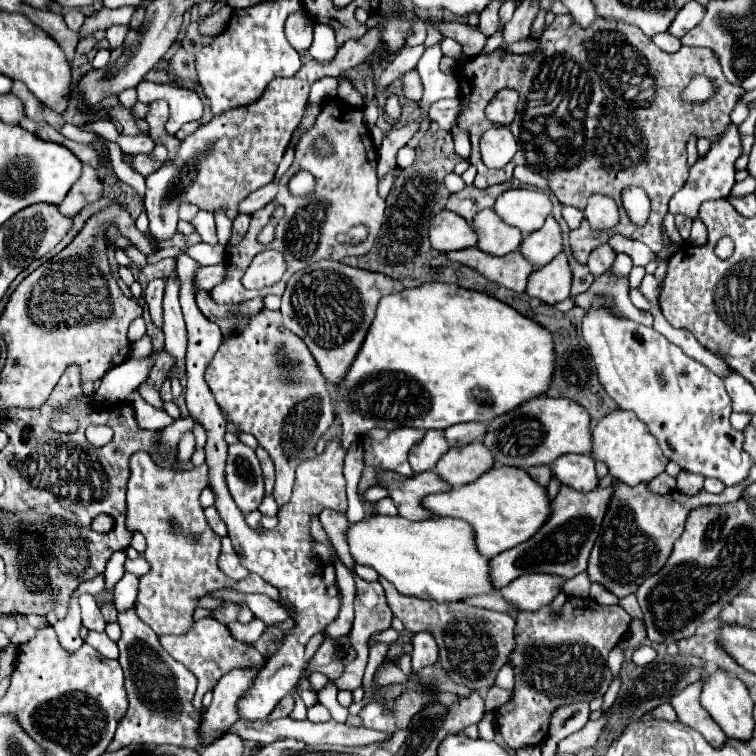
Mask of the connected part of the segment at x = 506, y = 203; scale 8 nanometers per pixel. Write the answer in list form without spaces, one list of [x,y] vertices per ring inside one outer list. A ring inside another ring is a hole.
[[[509,188],[495,200],[493,210],[503,222],[519,228],[523,236],[527,236],[543,226],[545,218],[551,214],[551,202],[541,190]]]

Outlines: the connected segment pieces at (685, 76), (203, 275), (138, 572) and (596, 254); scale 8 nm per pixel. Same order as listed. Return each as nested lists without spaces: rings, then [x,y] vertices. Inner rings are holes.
[[[561,14],[555,22],[545,30],[545,36],[539,40],[539,48],[535,54],[511,54],[501,52],[497,48],[489,54],[479,54],[469,58],[457,70],[459,78],[459,100],[463,110],[459,112],[457,126],[469,132],[471,138],[471,164],[477,168],[475,186],[487,188],[491,184],[507,182],[513,178],[513,168],[517,164],[525,164],[527,168],[545,176],[551,184],[551,192],[559,198],[561,204],[571,204],[579,210],[585,210],[587,198],[591,194],[607,194],[615,202],[621,202],[621,190],[625,186],[641,186],[651,198],[651,216],[645,226],[633,226],[625,222],[617,224],[617,232],[627,238],[639,240],[647,244],[655,254],[661,250],[661,220],[667,214],[669,198],[685,184],[689,164],[687,164],[687,140],[691,134],[705,136],[713,140],[723,132],[729,122],[729,112],[735,106],[735,100],[743,94],[741,88],[733,86],[725,80],[719,62],[713,58],[707,48],[691,48],[681,46],[679,52],[667,54],[659,50],[649,36],[645,36],[639,28],[597,18],[589,28],[579,28],[569,14]],[[527,66],[527,74],[521,74],[521,68]],[[705,74],[717,86],[713,98],[705,102],[685,102],[683,90],[697,76]],[[501,88],[515,88],[519,92],[519,110],[515,120],[509,124],[509,130],[517,138],[517,154],[503,168],[487,168],[481,162],[479,140],[491,124],[481,124],[485,120],[485,106],[493,98],[493,94]]]
[[[227,262],[203,266],[195,278],[195,288],[197,290],[211,290],[211,288],[215,288],[215,284],[219,284],[225,278],[225,274],[227,274]]]
[[[139,556],[137,560],[127,560],[125,562],[125,572],[131,572],[135,576],[143,576],[143,574],[149,572],[149,564],[143,556]]]
[[[609,244],[596,247],[590,254],[587,263],[593,276],[599,277],[607,272],[612,266],[616,254]]]

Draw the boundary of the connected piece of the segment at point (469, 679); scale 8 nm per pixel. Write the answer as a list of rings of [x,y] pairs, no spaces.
[[[381,578],[381,586],[385,588],[387,604],[409,632],[431,632],[439,646],[439,664],[449,672],[451,680],[457,684],[465,684],[471,690],[489,688],[499,672],[499,668],[507,662],[515,642],[513,628],[515,618],[507,612],[495,612],[487,608],[475,608],[461,602],[455,604],[439,604],[435,600],[419,600],[417,596],[403,596],[397,588]]]

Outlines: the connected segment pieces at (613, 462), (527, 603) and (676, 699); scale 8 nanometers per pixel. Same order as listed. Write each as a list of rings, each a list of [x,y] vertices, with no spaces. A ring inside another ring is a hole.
[[[613,410],[593,426],[591,458],[595,462],[605,462],[609,468],[609,474],[617,480],[627,482],[629,486],[637,486],[641,482],[651,482],[657,474],[661,474],[665,470],[665,466],[669,462],[663,456],[655,436],[651,436],[651,432],[647,432],[647,426],[643,426],[641,420],[637,420],[637,416],[627,410]]]
[[[523,574],[501,588],[501,596],[519,610],[535,612],[553,602],[559,594],[563,578],[547,574]]]
[[[695,682],[695,684],[689,684],[685,690],[681,690],[679,694],[675,694],[671,698],[671,706],[677,712],[679,722],[683,722],[685,726],[703,734],[709,744],[721,746],[721,744],[725,744],[725,734],[715,724],[715,720],[711,720],[711,716],[705,712],[705,708],[699,704],[699,694],[701,694],[699,686],[701,686],[701,682]]]

